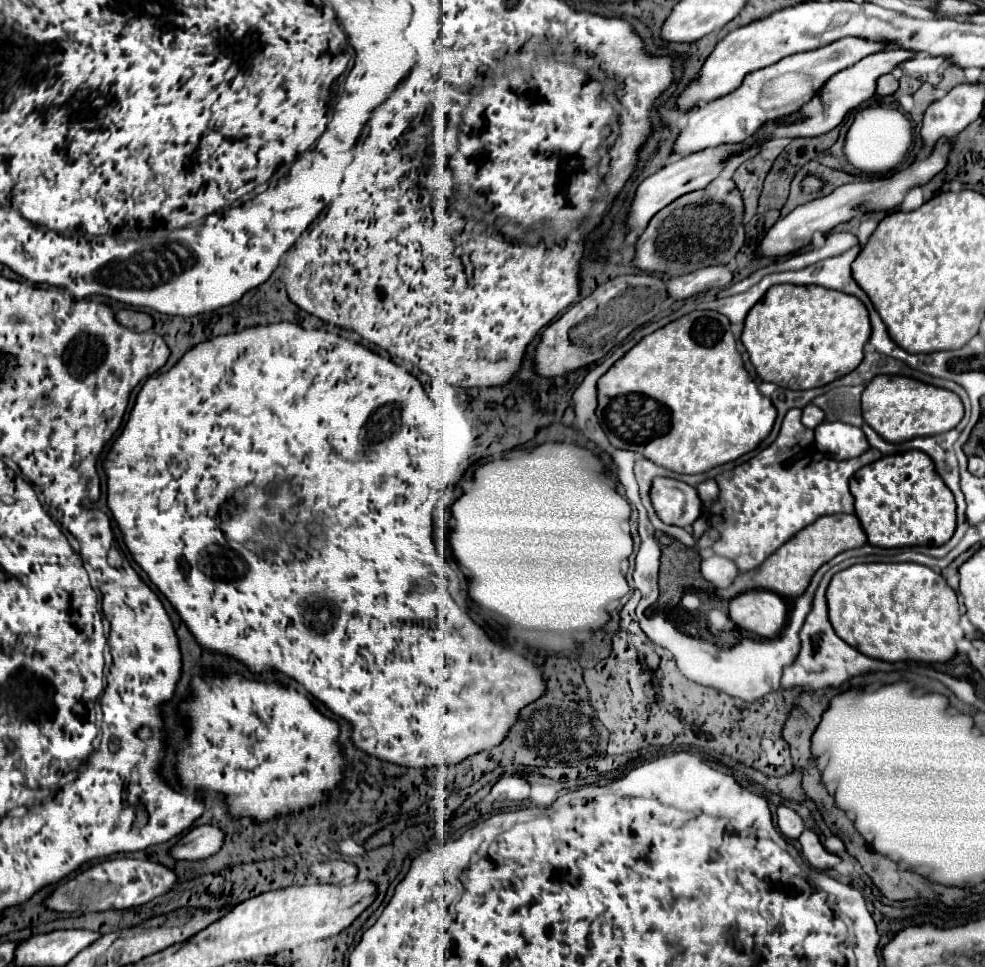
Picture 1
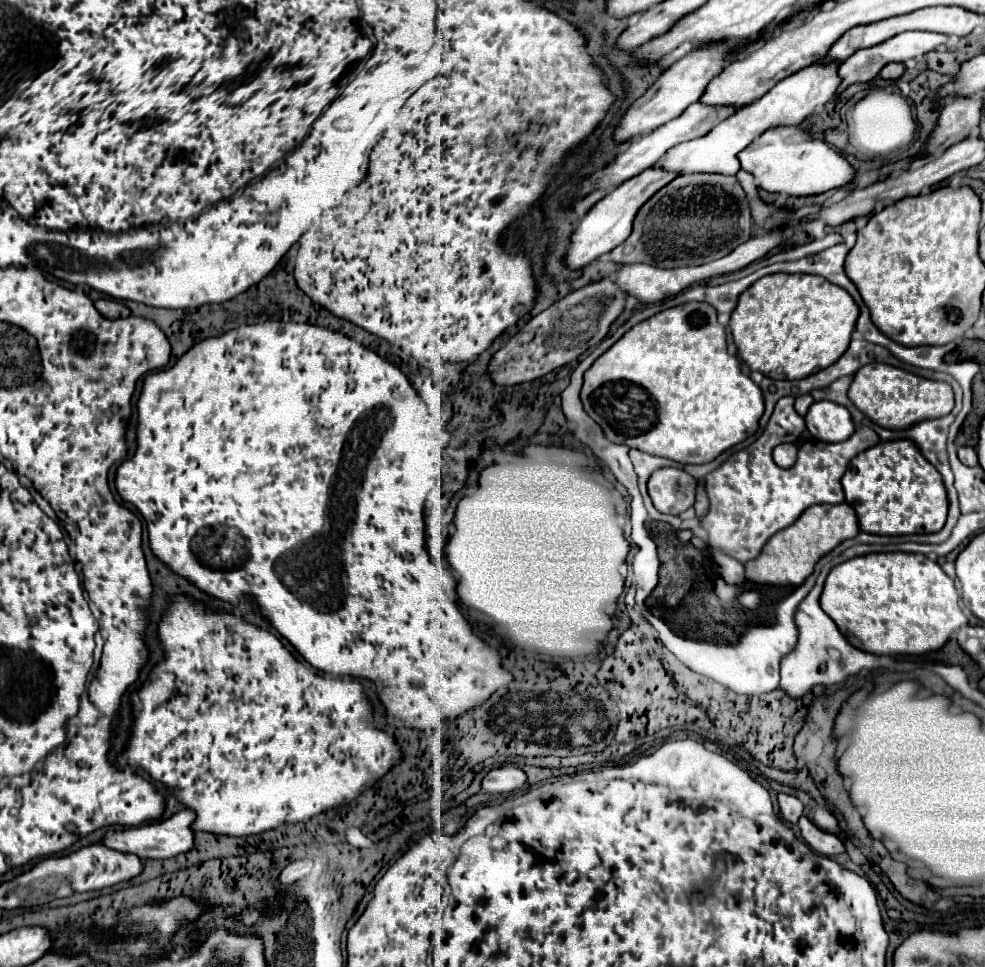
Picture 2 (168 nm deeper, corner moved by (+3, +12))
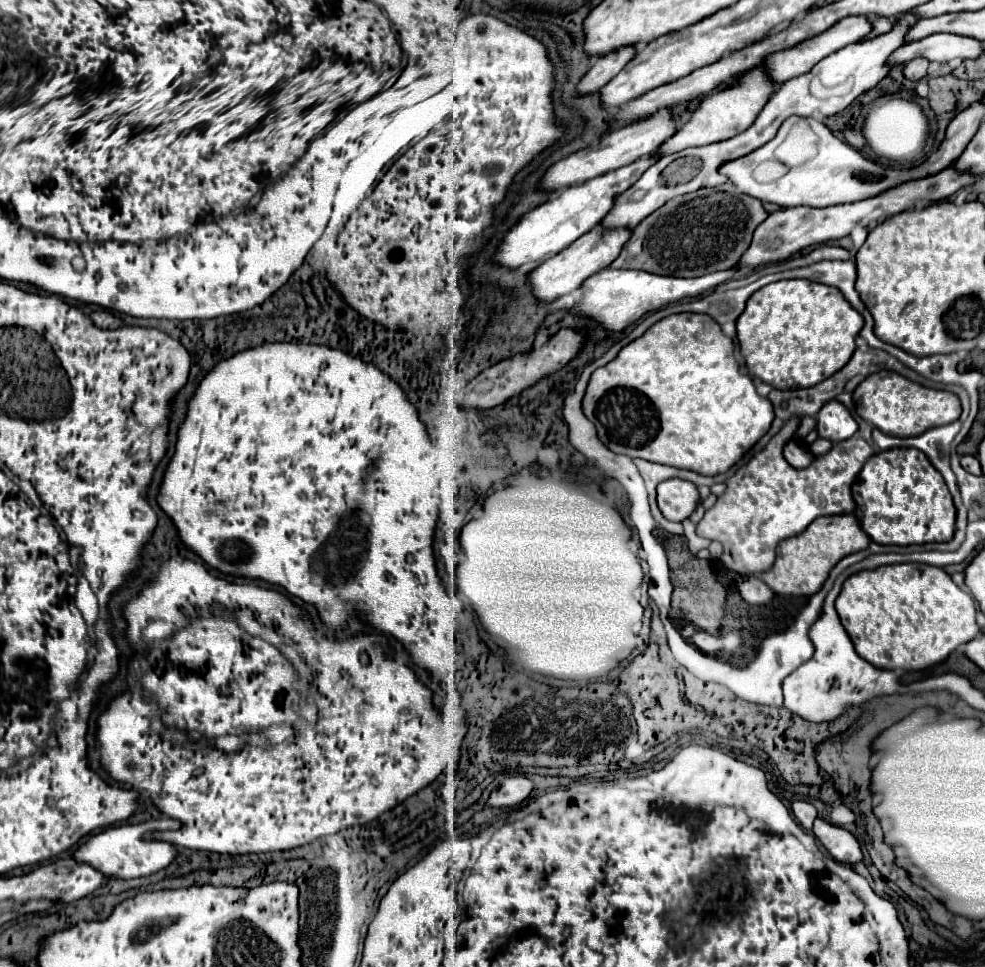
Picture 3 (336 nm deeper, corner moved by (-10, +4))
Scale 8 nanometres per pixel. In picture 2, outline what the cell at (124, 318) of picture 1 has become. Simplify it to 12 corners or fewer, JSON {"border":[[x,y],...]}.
{"border":[[96,300],[106,318],[128,318],[130,310],[118,300]]}

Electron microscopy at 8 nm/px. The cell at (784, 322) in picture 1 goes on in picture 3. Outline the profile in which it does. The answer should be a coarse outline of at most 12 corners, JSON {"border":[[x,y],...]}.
{"border":[[837,288],[757,290],[737,318],[753,376],[813,386],[853,356],[863,318]]}

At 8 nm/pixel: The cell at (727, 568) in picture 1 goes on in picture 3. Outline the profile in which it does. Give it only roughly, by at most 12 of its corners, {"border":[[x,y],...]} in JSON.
{"border":[[759,578],[739,580],[741,598],[763,606],[773,590]]}

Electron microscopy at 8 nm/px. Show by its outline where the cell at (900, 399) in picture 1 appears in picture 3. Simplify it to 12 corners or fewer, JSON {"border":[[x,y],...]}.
{"border":[[889,370],[853,390],[883,434],[919,436],[961,414],[955,394]]}

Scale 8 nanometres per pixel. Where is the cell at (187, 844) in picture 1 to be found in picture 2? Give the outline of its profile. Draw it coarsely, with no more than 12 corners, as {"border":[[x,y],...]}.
{"border":[[196,812],[108,832],[102,844],[142,860],[194,848]]}

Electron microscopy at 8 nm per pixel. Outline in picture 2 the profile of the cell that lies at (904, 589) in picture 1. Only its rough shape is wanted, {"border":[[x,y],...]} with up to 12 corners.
{"border":[[930,558],[834,566],[820,604],[852,646],[934,652],[966,626]]}

